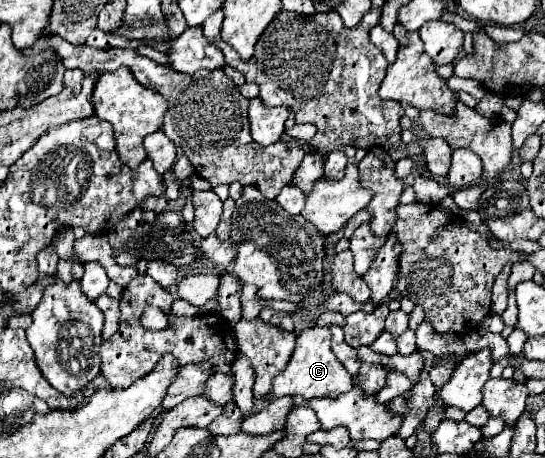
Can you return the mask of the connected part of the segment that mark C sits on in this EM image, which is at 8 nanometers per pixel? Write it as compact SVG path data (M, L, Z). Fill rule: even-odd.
M314 325L314 327L304 329L296 339L296 349L294 349L294 355L292 355L288 367L280 375L274 377L272 395L274 397L300 395L308 401L308 399L336 397L336 395L342 395L342 393L350 391L354 387L352 375L348 375L344 365L336 359L330 343L332 343L332 333L328 331L328 327Z

